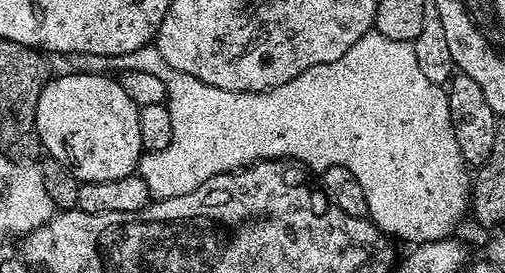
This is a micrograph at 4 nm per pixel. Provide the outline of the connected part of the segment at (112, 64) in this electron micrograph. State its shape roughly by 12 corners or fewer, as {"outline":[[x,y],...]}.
{"outline":[[368,37],[268,91],[157,47],[76,55],[165,83],[156,200],[260,159],[361,181],[380,232],[450,239],[473,175],[446,90]]}

